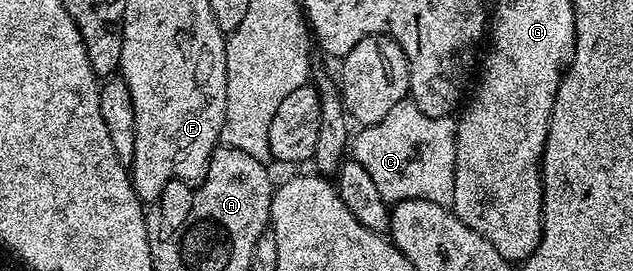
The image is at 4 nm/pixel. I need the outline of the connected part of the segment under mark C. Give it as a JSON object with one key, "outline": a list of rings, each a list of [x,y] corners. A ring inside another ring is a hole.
{"outline":[[[401,100],[380,122],[365,125],[353,137],[353,159],[368,170],[376,190],[388,202],[426,199],[428,202],[453,205],[454,167],[456,166],[456,124],[450,116],[432,118],[415,106],[413,100]]]}

